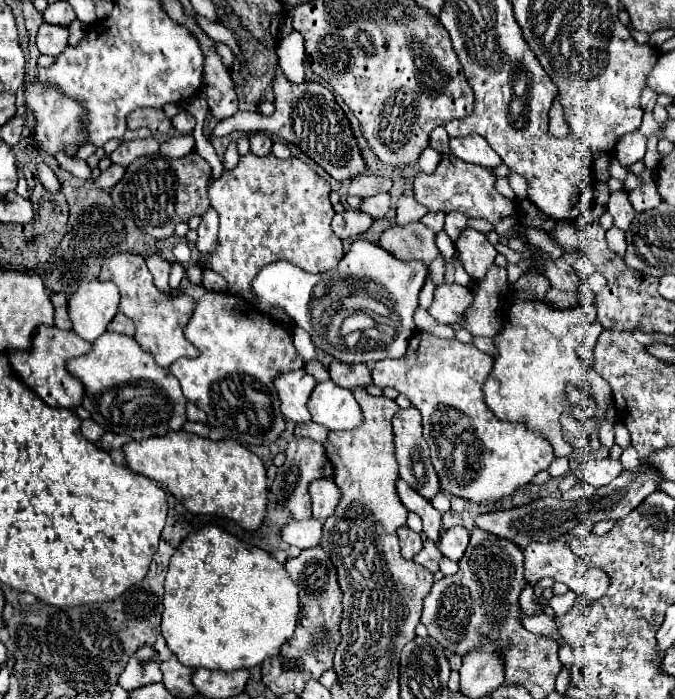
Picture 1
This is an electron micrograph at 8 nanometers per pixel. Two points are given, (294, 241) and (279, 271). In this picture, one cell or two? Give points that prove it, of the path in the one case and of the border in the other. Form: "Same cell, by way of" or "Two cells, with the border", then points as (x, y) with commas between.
Two cells, with the border (251, 298), (250, 284), (252, 280), (264, 266), (268, 266), (272, 262), (287, 260), (299, 266), (302, 270), (306, 270), (306, 272), (323, 272)

